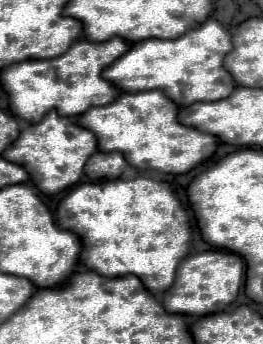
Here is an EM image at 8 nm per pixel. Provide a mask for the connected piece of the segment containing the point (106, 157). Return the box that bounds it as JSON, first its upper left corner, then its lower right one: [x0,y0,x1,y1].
[85,152,127,180]

